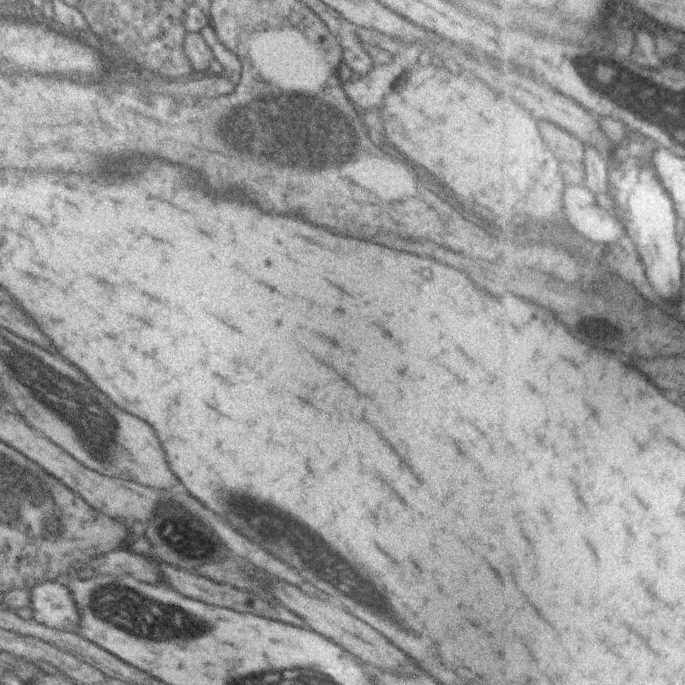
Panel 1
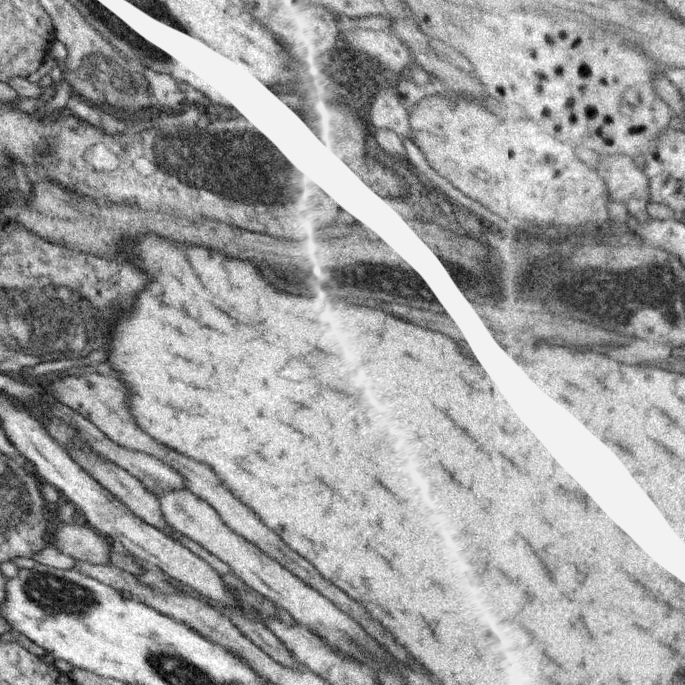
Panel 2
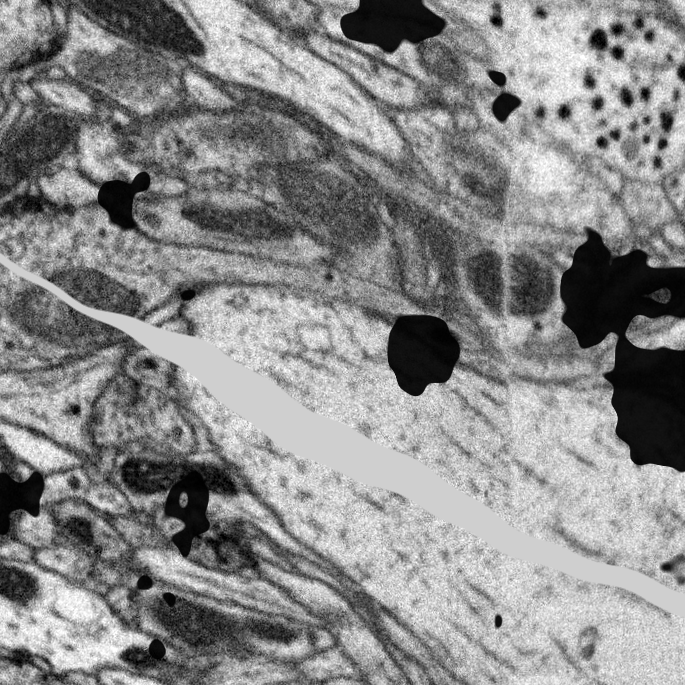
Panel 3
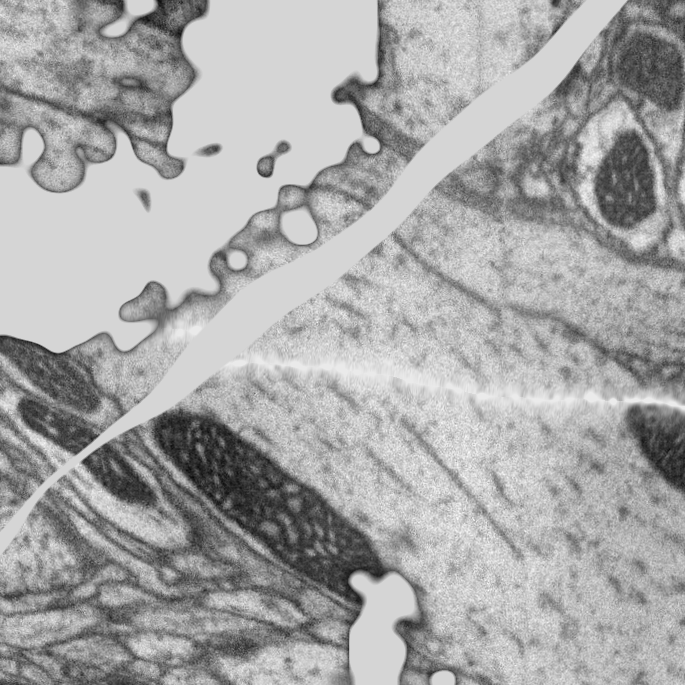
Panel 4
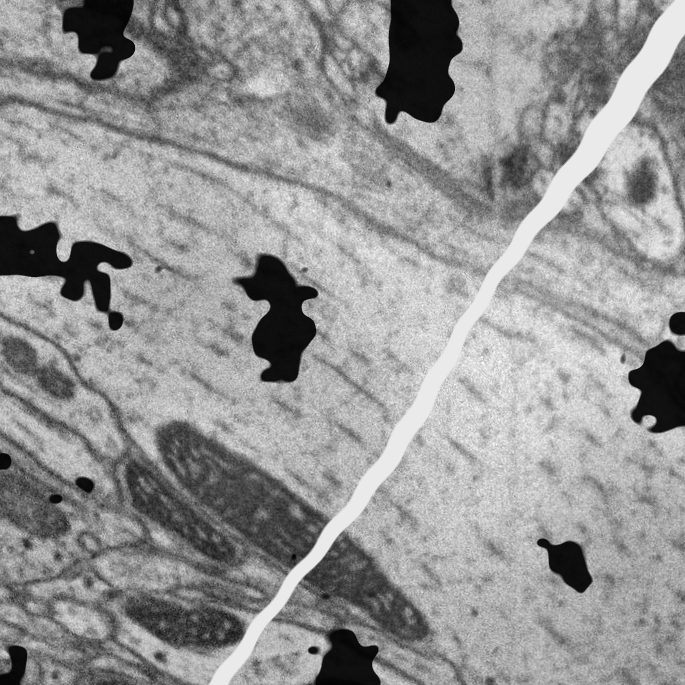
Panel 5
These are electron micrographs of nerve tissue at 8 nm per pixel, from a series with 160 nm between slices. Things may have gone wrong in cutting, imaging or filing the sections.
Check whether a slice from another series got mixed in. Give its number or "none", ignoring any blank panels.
none

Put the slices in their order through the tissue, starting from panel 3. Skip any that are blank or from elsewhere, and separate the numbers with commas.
3, 2, 1, 5, 4

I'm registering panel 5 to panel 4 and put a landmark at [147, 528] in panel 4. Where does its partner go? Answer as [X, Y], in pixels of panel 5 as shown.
[117, 509]

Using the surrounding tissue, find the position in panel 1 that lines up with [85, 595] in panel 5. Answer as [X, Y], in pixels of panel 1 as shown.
[95, 602]

